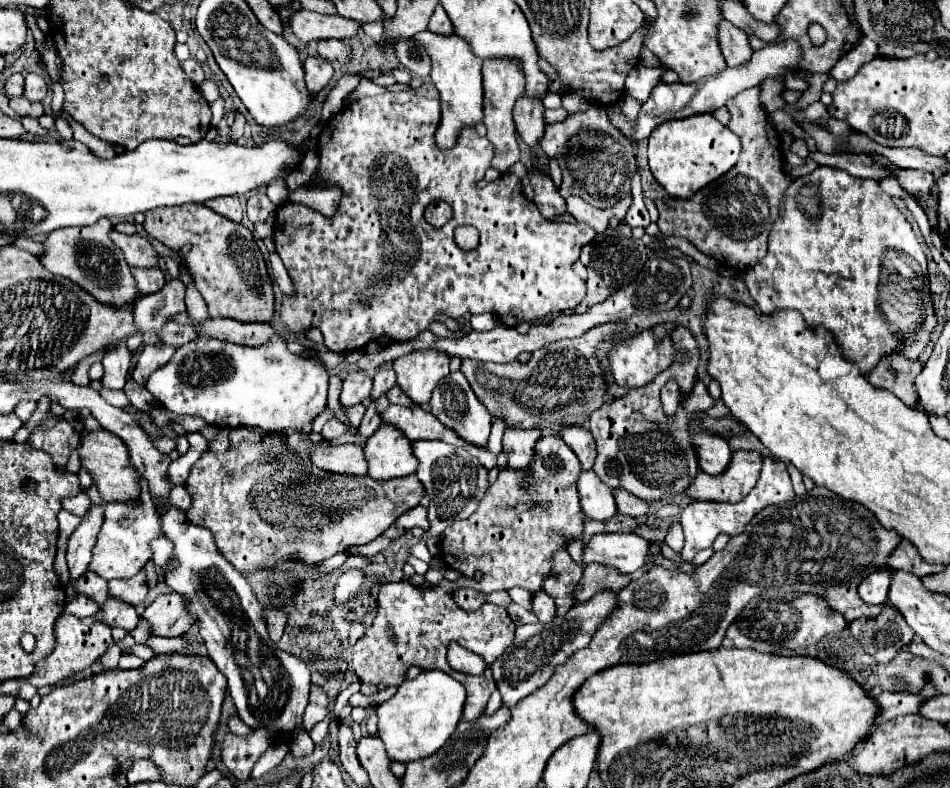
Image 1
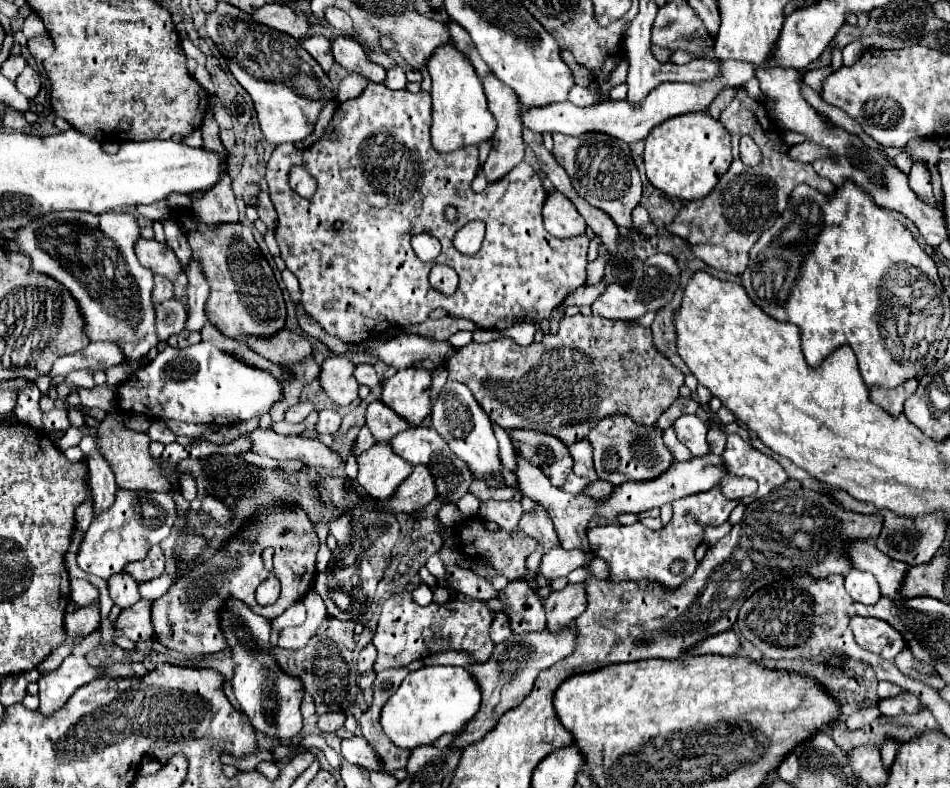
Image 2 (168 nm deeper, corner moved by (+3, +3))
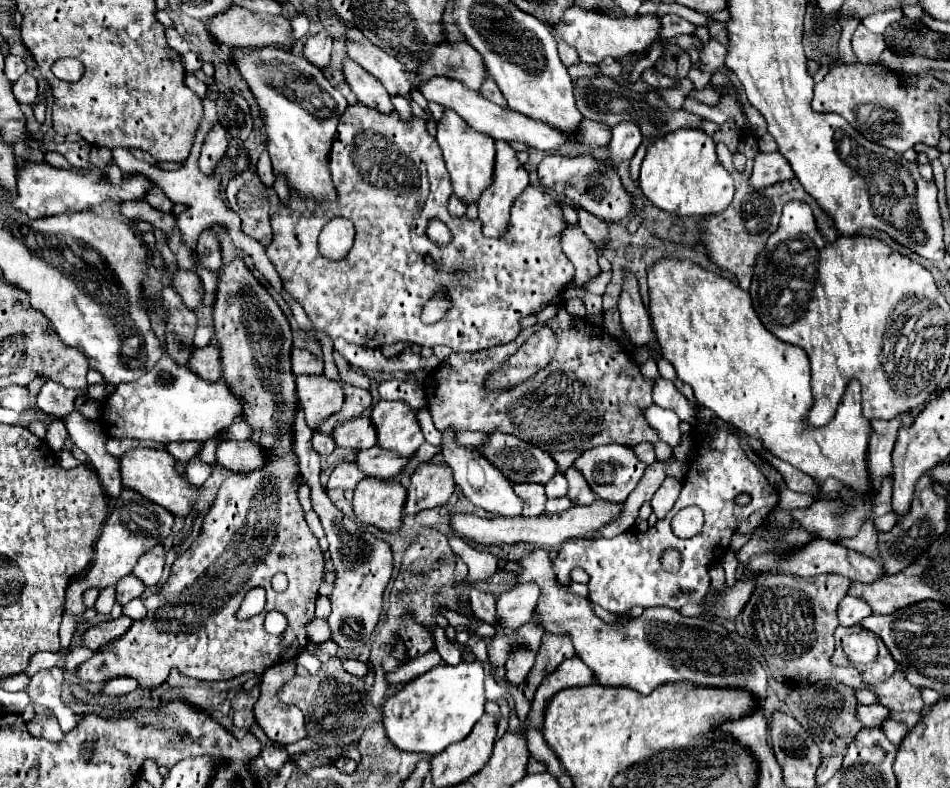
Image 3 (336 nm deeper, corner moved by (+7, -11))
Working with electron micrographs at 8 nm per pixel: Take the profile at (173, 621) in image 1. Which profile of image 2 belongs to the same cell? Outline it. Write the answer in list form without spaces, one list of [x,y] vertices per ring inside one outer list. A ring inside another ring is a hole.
[[[138,600],[130,608],[124,608],[116,618],[116,628],[122,630],[124,636],[130,640],[150,640],[152,638],[152,624],[150,624],[150,608],[152,604],[146,600]]]

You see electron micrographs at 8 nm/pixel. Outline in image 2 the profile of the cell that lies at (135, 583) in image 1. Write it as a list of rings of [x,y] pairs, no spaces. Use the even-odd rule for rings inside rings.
[[[154,546],[154,548],[150,548],[146,560],[140,560],[138,564],[128,564],[124,570],[142,584],[142,582],[158,578],[164,572],[164,562],[166,562],[166,558],[164,558],[162,548]]]

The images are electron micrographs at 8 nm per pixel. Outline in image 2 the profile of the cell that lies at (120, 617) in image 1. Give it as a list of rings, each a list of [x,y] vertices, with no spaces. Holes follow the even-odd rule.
[[[118,572],[118,574],[110,576],[108,590],[110,590],[112,602],[118,604],[120,608],[128,608],[140,600],[138,582],[128,572]]]

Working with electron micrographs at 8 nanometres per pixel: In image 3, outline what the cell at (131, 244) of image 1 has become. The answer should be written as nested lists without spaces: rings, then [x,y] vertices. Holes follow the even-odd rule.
[[[176,268],[176,272],[170,278],[170,286],[180,294],[182,302],[188,308],[200,308],[202,298],[202,284],[198,282],[198,276],[192,270]]]

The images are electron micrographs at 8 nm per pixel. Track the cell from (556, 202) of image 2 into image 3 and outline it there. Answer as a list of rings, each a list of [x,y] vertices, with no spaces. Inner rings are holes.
[[[566,224],[566,230],[562,230],[562,236],[560,236],[560,246],[562,246],[562,252],[568,256],[568,260],[576,268],[572,286],[584,284],[600,272],[596,262],[598,258],[596,244],[590,238],[586,238],[586,234],[578,226]]]

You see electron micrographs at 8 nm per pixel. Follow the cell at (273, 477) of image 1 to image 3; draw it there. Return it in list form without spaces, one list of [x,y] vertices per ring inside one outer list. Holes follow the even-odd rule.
[[[424,462],[410,476],[404,514],[418,514],[428,508],[444,506],[452,492],[454,478],[450,474],[450,468],[434,462]]]

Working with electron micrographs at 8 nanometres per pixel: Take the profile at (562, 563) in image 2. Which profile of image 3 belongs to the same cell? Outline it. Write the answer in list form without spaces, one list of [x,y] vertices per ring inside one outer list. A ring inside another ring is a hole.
[[[536,582],[520,584],[498,596],[498,624],[504,630],[516,630],[532,618],[542,590]]]

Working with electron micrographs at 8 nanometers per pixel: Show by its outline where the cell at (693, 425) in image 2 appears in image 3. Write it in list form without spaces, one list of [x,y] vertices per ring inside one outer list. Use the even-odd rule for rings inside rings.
[[[650,406],[648,414],[646,414],[650,426],[658,432],[658,438],[662,442],[666,442],[670,448],[676,448],[680,444],[680,418],[670,412],[664,410],[660,406]]]

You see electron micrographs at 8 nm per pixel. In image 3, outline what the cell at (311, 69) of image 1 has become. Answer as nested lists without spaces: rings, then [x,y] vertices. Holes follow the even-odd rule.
[[[326,30],[318,32],[316,36],[310,36],[304,44],[304,58],[320,70],[330,66],[330,54],[332,54],[332,38]]]

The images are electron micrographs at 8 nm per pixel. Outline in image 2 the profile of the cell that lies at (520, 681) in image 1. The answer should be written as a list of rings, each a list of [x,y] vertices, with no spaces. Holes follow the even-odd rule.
[[[572,624],[566,628],[566,632],[560,632],[552,636],[550,632],[540,632],[540,634],[510,634],[510,638],[502,644],[498,644],[492,652],[492,656],[476,666],[472,672],[478,678],[478,684],[482,688],[482,708],[480,712],[466,724],[464,732],[454,738],[450,748],[466,748],[478,740],[482,740],[488,732],[494,730],[498,724],[500,716],[508,712],[510,708],[516,708],[534,688],[534,682],[538,678],[538,672],[550,668],[558,660],[566,658],[574,650],[574,638],[576,638],[576,626]]]

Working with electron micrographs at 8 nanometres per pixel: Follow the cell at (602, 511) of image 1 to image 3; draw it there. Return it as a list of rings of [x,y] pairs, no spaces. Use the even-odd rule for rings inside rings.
[[[558,472],[558,478],[554,478],[554,482],[548,482],[546,486],[546,496],[548,498],[562,498],[568,494],[568,482],[564,478],[562,472]]]

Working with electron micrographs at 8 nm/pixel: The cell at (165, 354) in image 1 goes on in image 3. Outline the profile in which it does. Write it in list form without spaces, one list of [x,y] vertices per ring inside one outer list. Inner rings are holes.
[[[206,344],[204,348],[194,348],[188,360],[188,368],[194,370],[196,374],[200,374],[202,378],[220,378],[222,366],[220,366],[220,354],[218,354],[218,346],[216,344]]]

